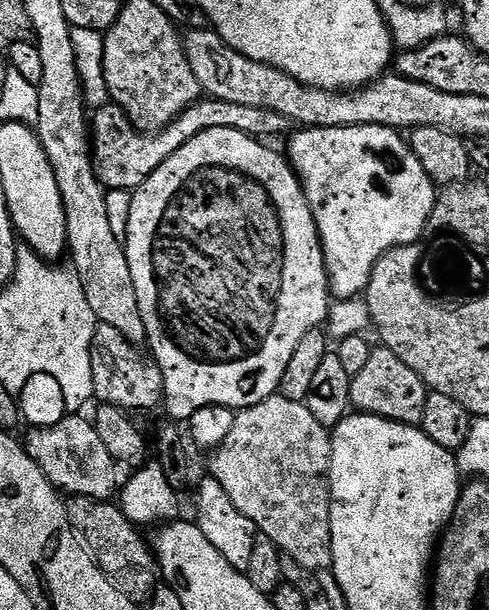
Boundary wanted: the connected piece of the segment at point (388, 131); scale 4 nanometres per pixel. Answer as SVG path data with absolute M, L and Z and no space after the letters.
M347 126L346 128L311 128L295 132L292 133L292 136L294 136L293 141L289 144L287 159L292 164L298 180L301 182L301 188L305 191L313 220L317 224L317 233L321 235L321 249L325 255L325 272L329 275L329 291L336 299L338 296L341 300L349 300L352 296L360 297L369 285L369 275L375 266L375 262L379 262L379 258L383 258L383 254L387 254L393 248L417 244L420 241L420 236L426 235L431 210L437 204L439 195L438 189L435 187L435 181L432 176L427 174L427 170L423 170L419 158L415 158L406 137L396 128L388 128L387 126Z

